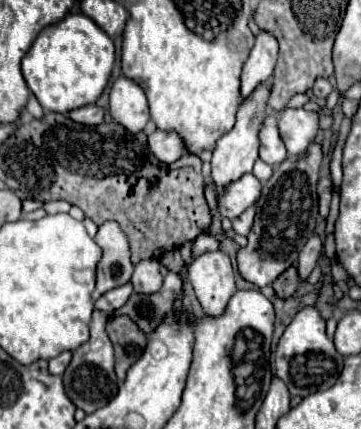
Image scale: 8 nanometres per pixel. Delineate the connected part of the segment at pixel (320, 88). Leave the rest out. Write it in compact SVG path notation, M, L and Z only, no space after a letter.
M317 79L315 85L313 85L313 95L317 99L327 99L331 91L333 91L333 87L331 87L331 83L327 79Z

